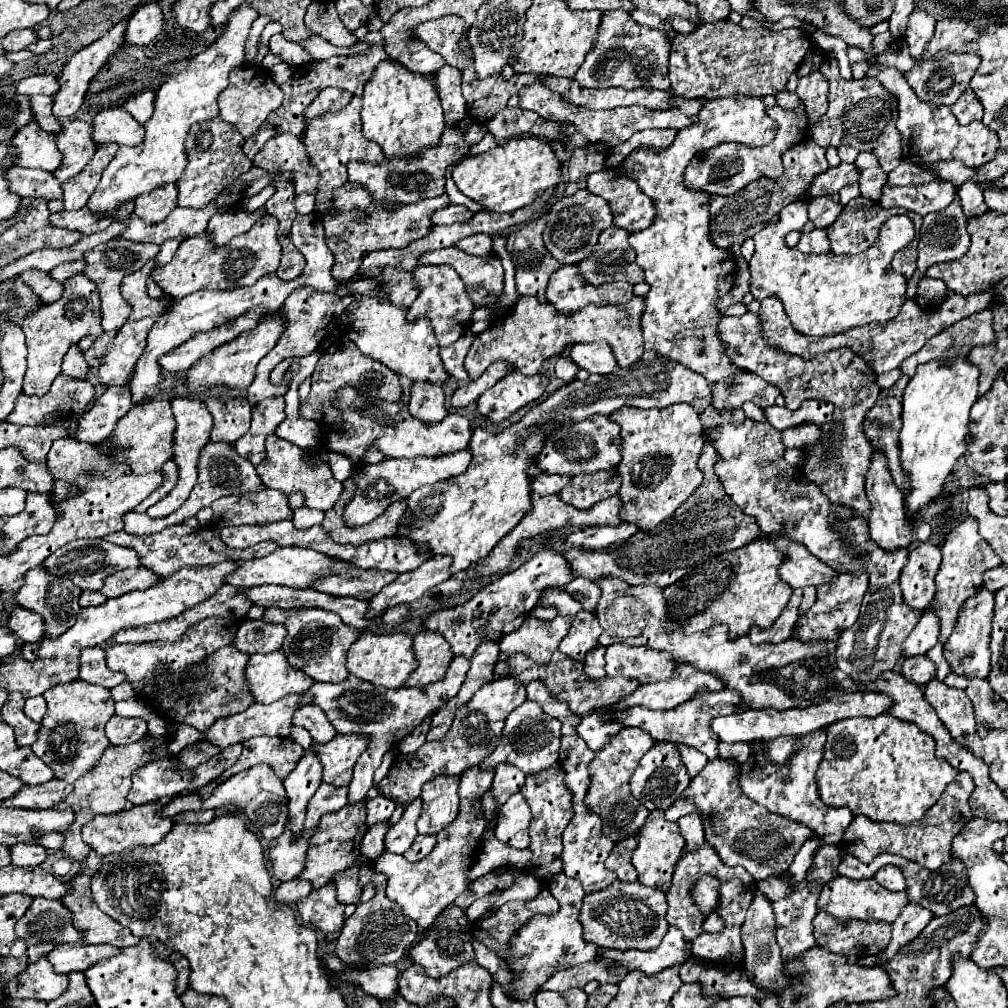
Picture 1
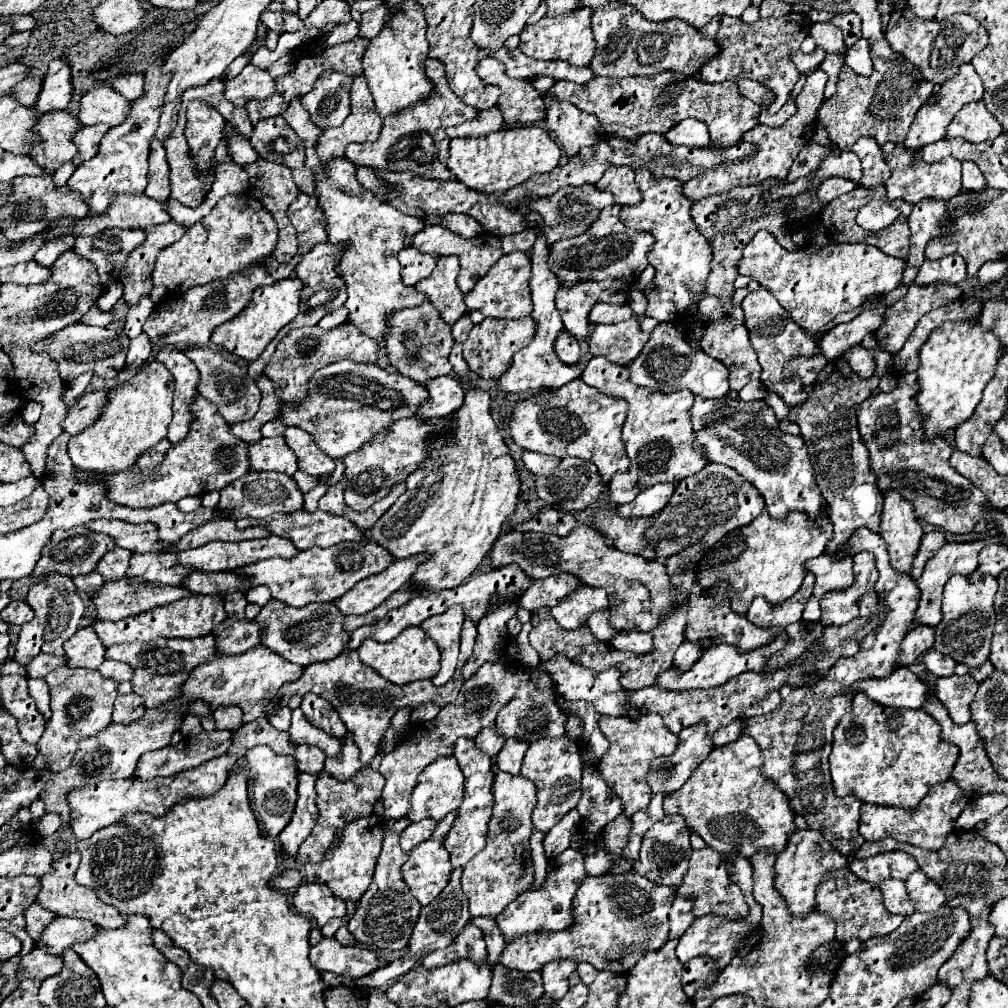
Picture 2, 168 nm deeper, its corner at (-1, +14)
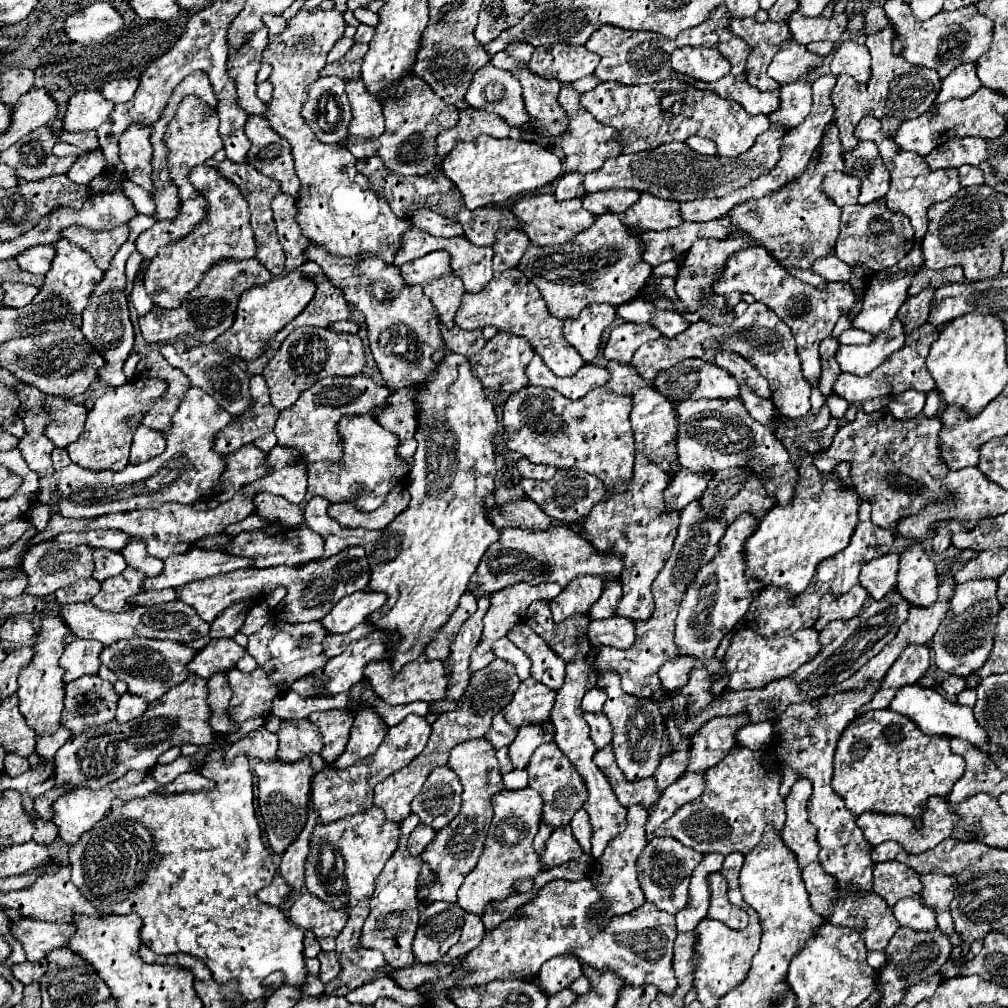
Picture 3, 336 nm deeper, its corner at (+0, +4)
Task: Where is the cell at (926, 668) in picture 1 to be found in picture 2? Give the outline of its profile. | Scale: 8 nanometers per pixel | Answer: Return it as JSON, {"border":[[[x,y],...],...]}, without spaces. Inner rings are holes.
{"border":[[[928,650],[924,654],[924,664],[926,668],[938,676],[938,678],[946,678],[946,676],[952,676],[954,674],[954,668],[956,668],[956,662],[950,660],[950,656],[942,656],[938,650]]]}

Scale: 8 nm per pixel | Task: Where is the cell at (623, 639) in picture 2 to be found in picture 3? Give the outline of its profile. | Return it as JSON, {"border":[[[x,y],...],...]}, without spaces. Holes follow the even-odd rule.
{"border":[[[607,618],[607,620],[593,620],[589,624],[589,640],[593,644],[605,644],[611,648],[627,650],[635,642],[635,624],[629,618]]]}

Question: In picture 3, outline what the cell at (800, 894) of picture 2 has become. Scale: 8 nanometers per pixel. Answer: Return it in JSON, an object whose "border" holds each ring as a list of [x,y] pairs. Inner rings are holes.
{"border":[[[797,780],[785,798],[787,806],[787,822],[781,832],[785,846],[795,854],[799,868],[803,870],[809,862],[819,862],[819,846],[817,846],[817,830],[807,820],[807,800],[811,794],[809,780]]]}

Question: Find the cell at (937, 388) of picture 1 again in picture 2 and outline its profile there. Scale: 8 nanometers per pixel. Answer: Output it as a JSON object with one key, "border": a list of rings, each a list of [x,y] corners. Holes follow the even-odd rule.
{"border":[[[980,320],[946,322],[932,330],[920,350],[918,368],[918,406],[926,418],[926,440],[930,436],[944,436],[948,430],[956,430],[958,424],[966,422],[972,416],[974,408],[982,400],[982,390],[996,374],[998,358],[1000,340],[994,336],[992,330],[982,328]]]}

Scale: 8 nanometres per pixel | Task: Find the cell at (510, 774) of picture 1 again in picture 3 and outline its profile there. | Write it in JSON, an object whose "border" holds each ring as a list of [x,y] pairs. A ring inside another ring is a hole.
{"border":[[[523,724],[521,730],[517,732],[515,740],[509,744],[509,758],[513,762],[513,768],[519,770],[519,768],[525,768],[531,754],[535,752],[535,748],[539,748],[543,742],[551,742],[553,736],[549,734],[543,734],[539,726],[535,724]]]}

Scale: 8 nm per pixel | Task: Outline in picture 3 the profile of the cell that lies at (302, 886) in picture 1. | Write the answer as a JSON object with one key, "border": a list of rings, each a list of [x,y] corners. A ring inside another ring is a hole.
{"border":[[[277,874],[267,888],[263,888],[263,890],[257,892],[257,898],[261,902],[271,904],[271,906],[281,906],[289,894],[291,894],[291,886]]]}

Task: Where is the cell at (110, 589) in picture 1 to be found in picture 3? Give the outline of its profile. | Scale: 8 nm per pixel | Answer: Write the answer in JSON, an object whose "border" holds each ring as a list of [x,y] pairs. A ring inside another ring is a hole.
{"border":[[[105,548],[95,550],[93,562],[95,562],[93,578],[99,580],[99,582],[103,582],[107,578],[113,578],[113,576],[119,576],[127,568],[127,562],[125,562],[125,558],[119,552],[105,550]]]}

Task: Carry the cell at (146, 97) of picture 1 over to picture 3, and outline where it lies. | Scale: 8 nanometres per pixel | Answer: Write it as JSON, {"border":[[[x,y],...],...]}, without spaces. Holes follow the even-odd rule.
{"border":[[[125,78],[125,80],[113,80],[103,86],[103,96],[115,104],[129,102],[137,90],[137,78]]]}

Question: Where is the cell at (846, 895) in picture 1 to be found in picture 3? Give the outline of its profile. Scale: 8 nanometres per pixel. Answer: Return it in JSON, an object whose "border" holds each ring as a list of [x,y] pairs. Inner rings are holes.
{"border":[[[901,898],[895,906],[891,906],[891,912],[895,920],[901,926],[913,928],[913,930],[935,930],[935,912],[927,906],[921,906],[917,898]]]}

